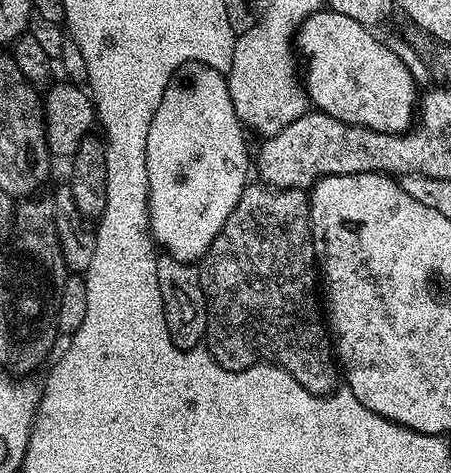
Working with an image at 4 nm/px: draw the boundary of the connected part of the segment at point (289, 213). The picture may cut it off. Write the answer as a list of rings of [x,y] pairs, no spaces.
[[[261,183],[247,184],[246,189],[240,195],[236,207],[224,219],[224,227],[220,227],[220,235],[212,239],[208,251],[201,257],[200,264],[197,266],[200,275],[200,287],[204,291],[206,300],[206,335],[204,338],[205,348],[210,350],[210,356],[221,369],[251,369],[253,365],[265,363],[267,365],[277,365],[300,387],[304,387],[314,397],[325,397],[327,393],[334,392],[336,382],[339,380],[340,373],[336,368],[336,358],[332,348],[332,338],[328,332],[327,322],[324,320],[323,310],[320,308],[320,297],[314,294],[320,285],[319,278],[316,276],[316,258],[314,255],[314,240],[310,238],[310,201],[307,190],[304,189],[272,189],[269,185]]]

